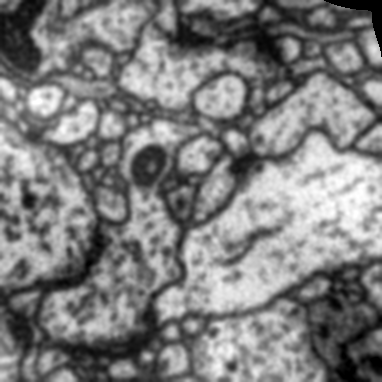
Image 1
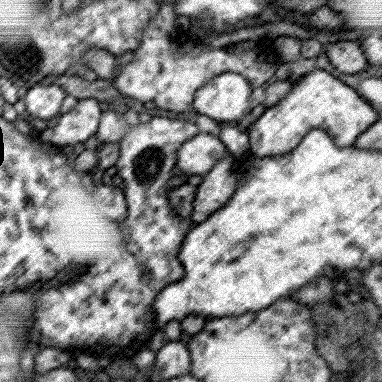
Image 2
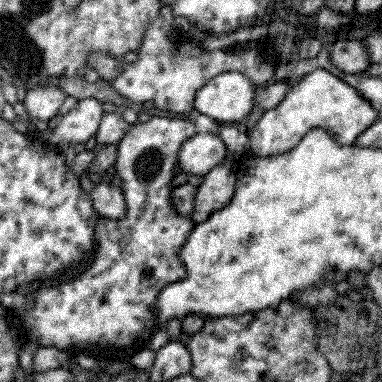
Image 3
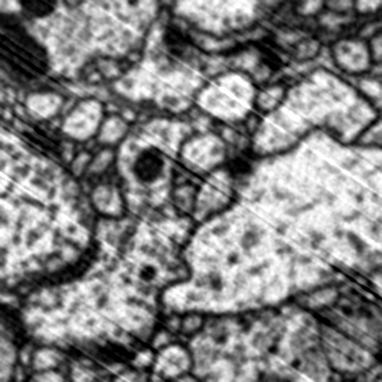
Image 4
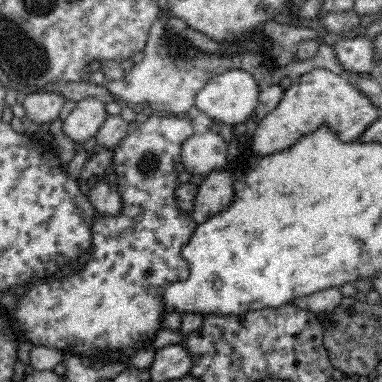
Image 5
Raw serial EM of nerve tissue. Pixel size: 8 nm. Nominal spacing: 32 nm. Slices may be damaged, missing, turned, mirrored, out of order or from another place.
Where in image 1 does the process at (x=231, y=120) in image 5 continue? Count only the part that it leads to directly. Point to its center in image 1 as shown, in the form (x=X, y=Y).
(x=225, y=98)

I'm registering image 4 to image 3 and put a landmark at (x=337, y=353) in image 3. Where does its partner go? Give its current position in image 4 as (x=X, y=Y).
(x=337, y=353)

